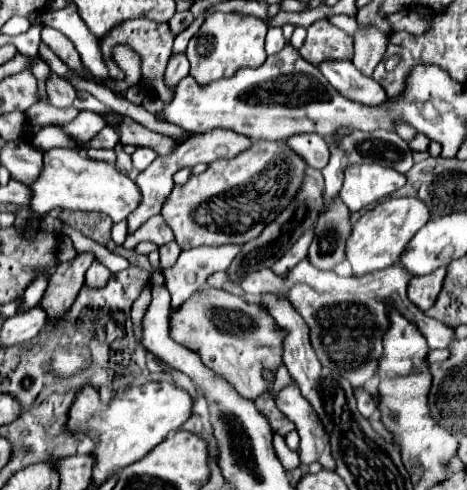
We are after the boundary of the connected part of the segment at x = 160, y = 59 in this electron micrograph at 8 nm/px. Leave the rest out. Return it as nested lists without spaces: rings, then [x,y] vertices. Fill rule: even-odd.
[[[134,18],[134,20],[128,20],[124,24],[120,24],[118,28],[114,28],[102,42],[100,42],[100,50],[102,50],[102,56],[104,56],[104,62],[108,66],[108,72],[114,80],[124,80],[126,74],[120,66],[116,66],[116,62],[110,58],[112,54],[112,48],[118,46],[118,44],[128,44],[134,52],[140,54],[142,58],[142,82],[150,88],[150,86],[160,86],[164,84],[164,70],[166,70],[166,64],[168,64],[168,58],[172,54],[172,42],[174,42],[174,36],[170,34],[168,30],[168,24],[158,24],[158,22],[152,22],[148,18]]]

